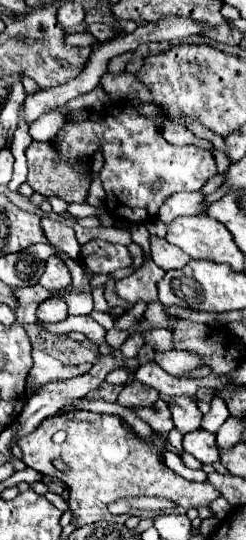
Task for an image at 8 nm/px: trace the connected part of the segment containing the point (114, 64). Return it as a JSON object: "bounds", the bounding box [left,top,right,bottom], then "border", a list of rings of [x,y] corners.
{"bounds":[108,52,134,74],"border":[[[129,52],[120,56],[116,56],[116,58],[112,58],[110,60],[110,64],[108,64],[108,72],[110,74],[120,74],[125,70],[125,66],[129,60],[131,60],[134,56],[134,52]]]}

